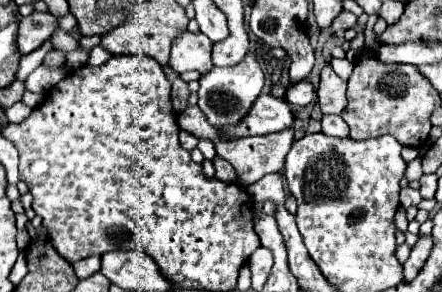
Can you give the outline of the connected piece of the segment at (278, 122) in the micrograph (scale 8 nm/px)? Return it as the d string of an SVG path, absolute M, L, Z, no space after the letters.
M270 93L260 95L252 105L248 117L240 125L224 129L220 135L226 139L246 137L246 135L268 135L294 127L294 113L284 99L278 99Z

